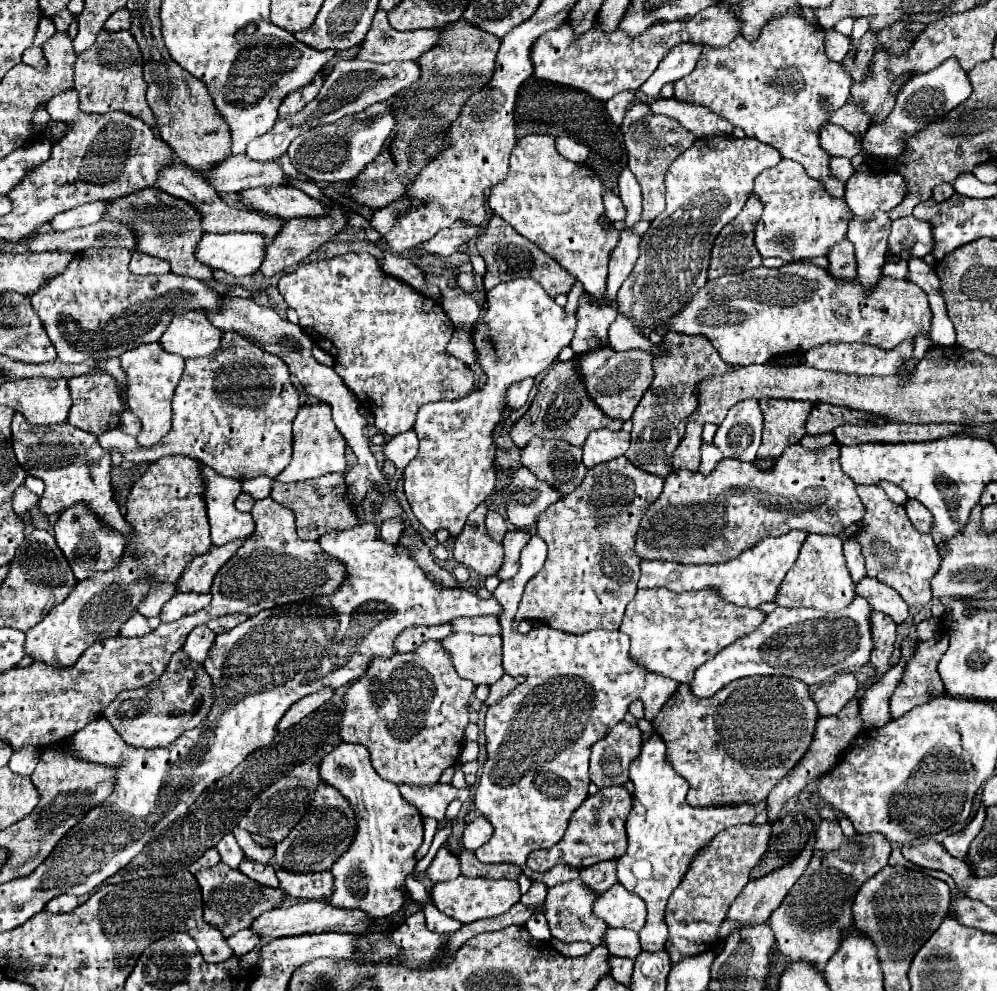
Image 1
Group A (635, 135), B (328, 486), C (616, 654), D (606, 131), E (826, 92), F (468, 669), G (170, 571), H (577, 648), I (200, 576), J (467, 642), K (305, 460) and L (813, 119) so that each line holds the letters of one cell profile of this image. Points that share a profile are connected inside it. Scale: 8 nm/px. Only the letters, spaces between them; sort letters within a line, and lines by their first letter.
A
B
C H
D
E L
F J
G
I
K

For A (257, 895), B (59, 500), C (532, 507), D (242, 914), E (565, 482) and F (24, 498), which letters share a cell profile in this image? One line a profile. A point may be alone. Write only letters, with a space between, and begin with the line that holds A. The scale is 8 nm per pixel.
A D
B
C
E
F

